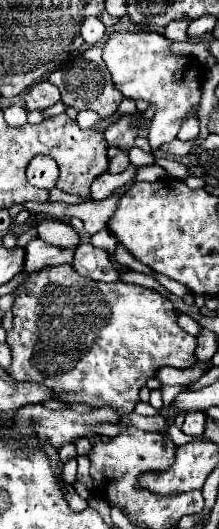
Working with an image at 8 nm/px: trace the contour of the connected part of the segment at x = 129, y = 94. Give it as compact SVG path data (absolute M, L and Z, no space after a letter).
M114 30L102 46L102 56L116 88L126 98L140 98L156 106L154 120L148 126L152 150L158 150L164 142L172 142L190 114L198 118L202 98L202 64L196 58L192 60L192 56L176 56L170 46L172 40L150 30Z

